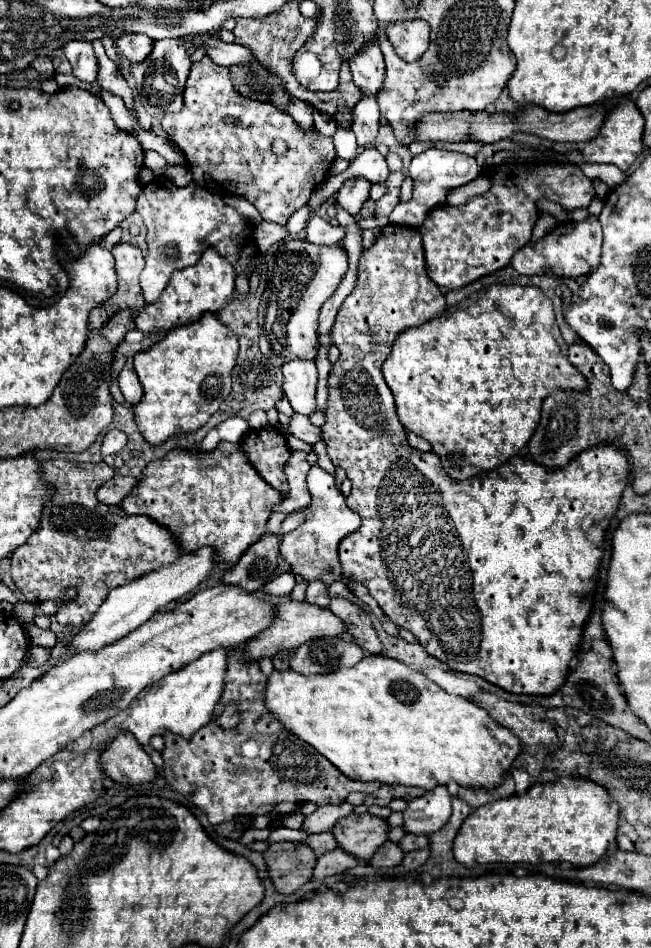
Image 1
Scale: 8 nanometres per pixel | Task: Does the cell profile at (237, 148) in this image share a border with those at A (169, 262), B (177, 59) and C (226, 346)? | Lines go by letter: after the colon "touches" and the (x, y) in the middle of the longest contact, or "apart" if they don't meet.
A: touches (198, 185)
B: touches (182, 94)
C: apart

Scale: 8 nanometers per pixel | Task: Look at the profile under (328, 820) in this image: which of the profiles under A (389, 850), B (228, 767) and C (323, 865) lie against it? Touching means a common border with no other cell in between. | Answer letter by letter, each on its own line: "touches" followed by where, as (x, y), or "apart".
A: apart
B: touches (331, 803)
C: apart

